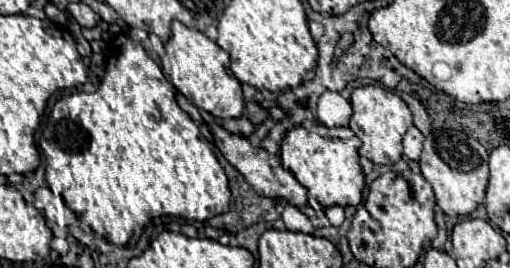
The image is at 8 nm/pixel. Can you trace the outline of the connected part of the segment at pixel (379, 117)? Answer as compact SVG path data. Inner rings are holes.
M368 85L352 91L352 119L350 129L360 137L360 155L376 165L394 165L402 159L402 137L412 127L412 113L404 101L378 85Z

